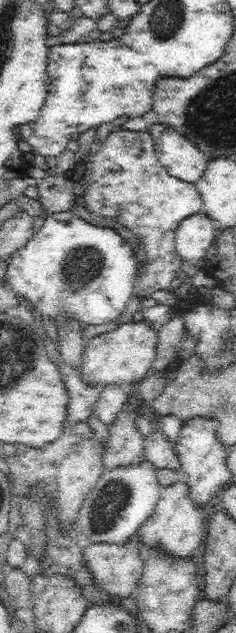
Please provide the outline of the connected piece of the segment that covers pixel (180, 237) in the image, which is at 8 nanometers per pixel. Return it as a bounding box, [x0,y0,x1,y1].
[175,210,220,260]

